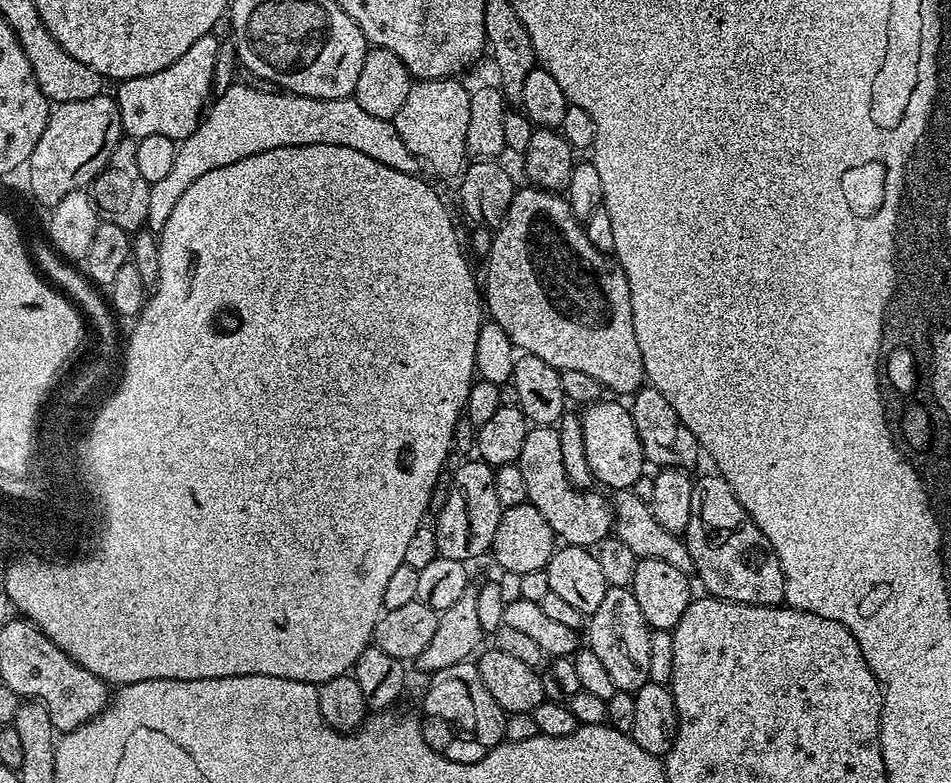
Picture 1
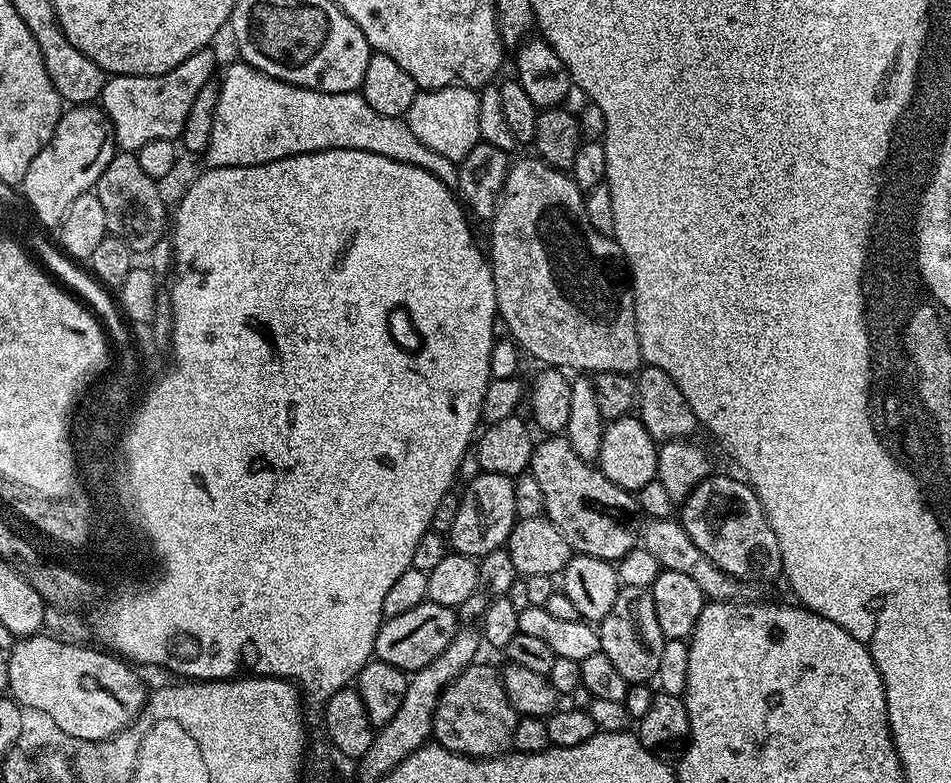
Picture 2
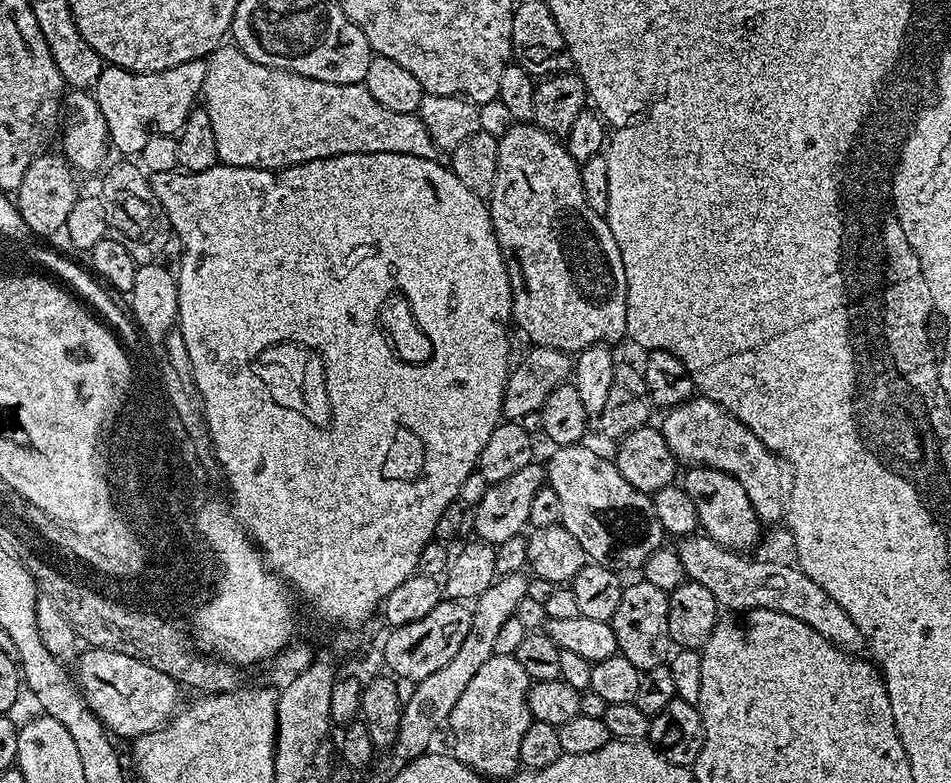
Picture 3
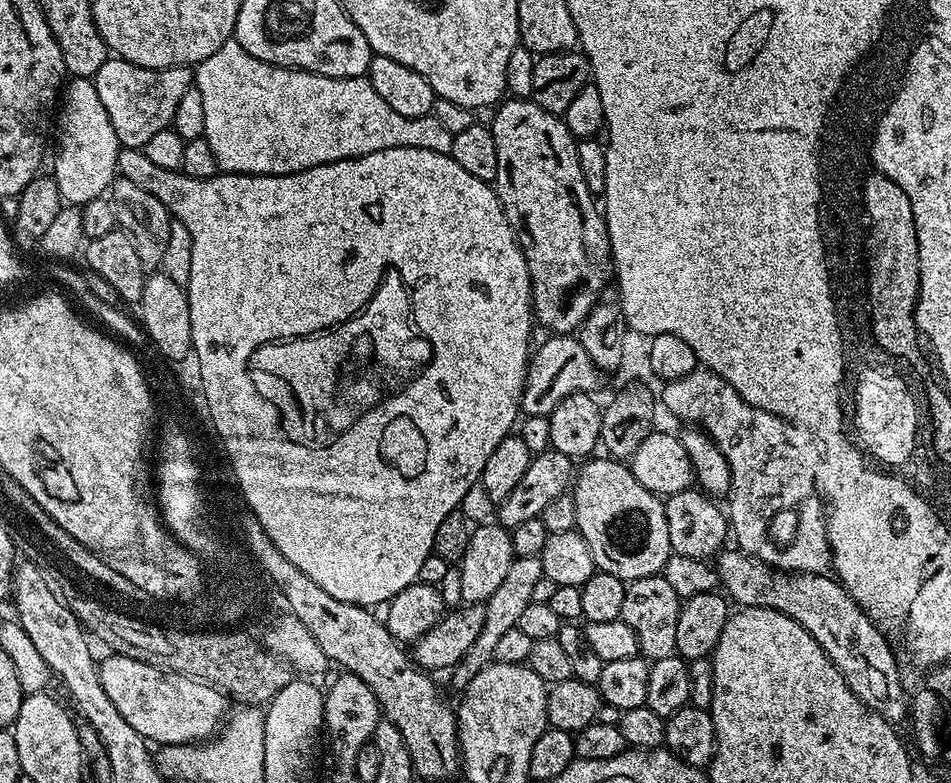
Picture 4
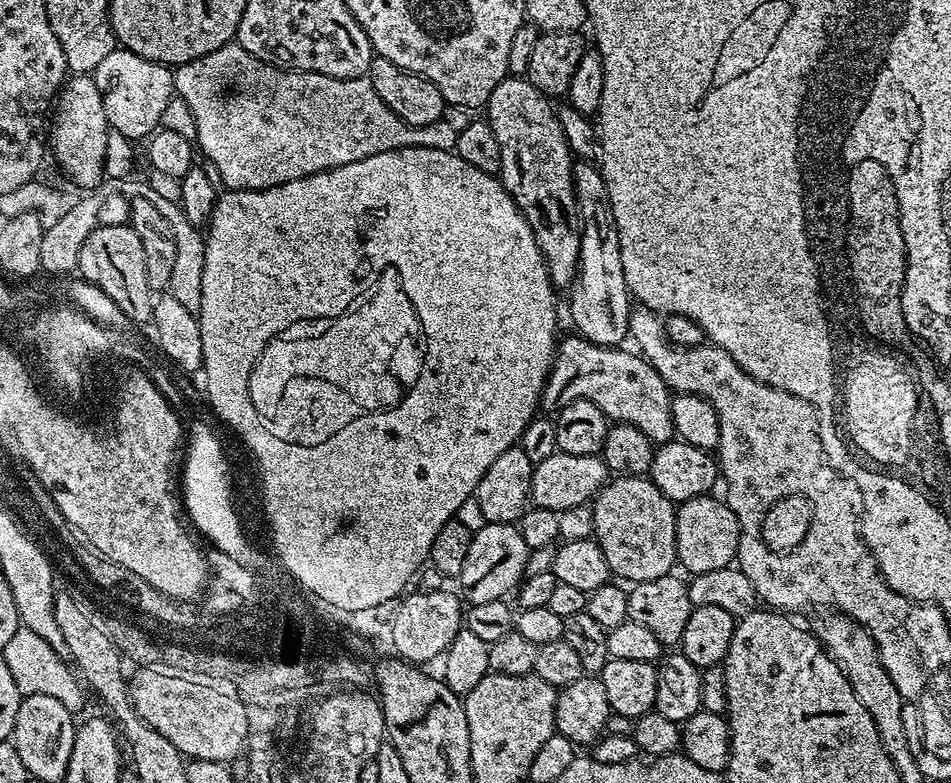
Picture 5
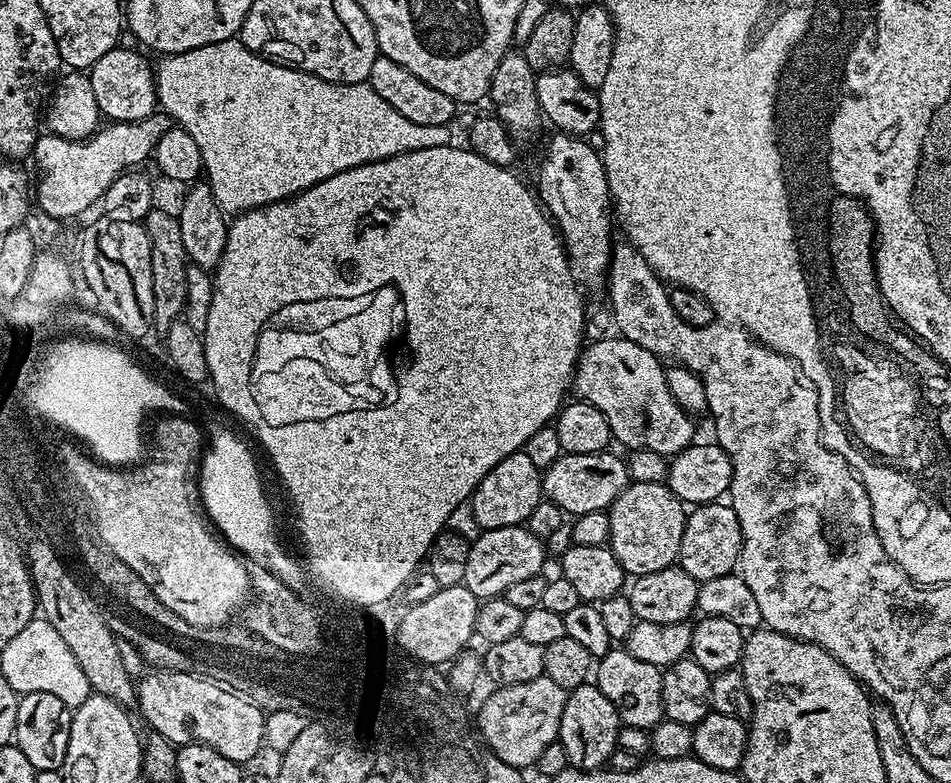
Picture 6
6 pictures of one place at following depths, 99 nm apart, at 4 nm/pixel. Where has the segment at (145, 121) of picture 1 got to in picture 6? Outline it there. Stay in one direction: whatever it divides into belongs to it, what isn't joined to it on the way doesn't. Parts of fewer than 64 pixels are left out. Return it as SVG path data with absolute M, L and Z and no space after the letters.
M117 46L106 54L102 54L102 58L98 58L98 62L92 64L90 77L101 117L112 122L130 123L145 119L157 111L158 101L156 99L156 77L153 65L151 63L148 65L147 58L149 57L135 47L132 47L133 49L124 47Z

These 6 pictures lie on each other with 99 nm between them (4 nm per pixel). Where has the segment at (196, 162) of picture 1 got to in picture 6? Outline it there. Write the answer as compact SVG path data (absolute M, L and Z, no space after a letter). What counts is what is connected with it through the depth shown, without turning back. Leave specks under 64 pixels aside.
M236 38L214 42L210 46L202 46L198 50L186 50L182 54L160 56L158 62L160 62L160 65L158 63L155 65L154 75L156 77L156 99L159 107L171 115L173 121L179 127L188 131L191 137L198 142L202 156L203 175L206 177L210 190L213 191L218 206L225 214L249 212L251 208L264 208L267 204L273 204L279 200L289 200L290 197L297 196L304 189L314 186L334 174L342 174L354 166L362 166L375 160L385 160L391 156L406 154L414 150L430 150L434 146L446 146L452 144L454 140L448 133L450 131L449 125L422 126L418 122L410 122L410 118L398 114L398 110L394 110L394 106L390 106L390 102L384 101L379 94L374 94L374 90L367 82L362 84L335 84L329 80L323 80L309 72L301 72L298 68L286 64L277 64L274 60L267 60L265 56L254 54Z

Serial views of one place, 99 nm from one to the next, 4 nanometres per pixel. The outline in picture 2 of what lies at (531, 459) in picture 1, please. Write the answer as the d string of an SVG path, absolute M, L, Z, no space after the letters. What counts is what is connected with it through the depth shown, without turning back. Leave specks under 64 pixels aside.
M548 434L543 439L532 449L530 474L542 489L548 519L558 526L569 546L579 555L620 561L642 540L642 520L635 495L610 482L595 463L583 461L571 449L564 434Z

